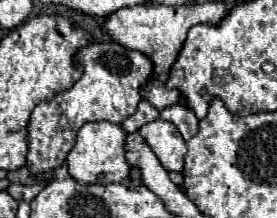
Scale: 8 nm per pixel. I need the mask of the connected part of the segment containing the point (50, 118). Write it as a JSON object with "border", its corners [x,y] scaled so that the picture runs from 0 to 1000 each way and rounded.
{"border":[[[415,193],[314,202],[278,229],[278,303],[292,358],[242,413],[206,431],[191,459],[134,477],[97,569],[97,771],[112,807],[184,789],[220,761],[271,661],[285,587],[314,560],[386,550],[437,569],[451,541],[487,523],[509,459],[509,394],[545,349],[545,275],[495,239],[458,229]]]}

